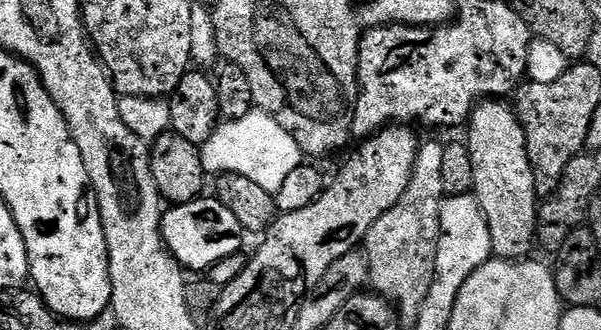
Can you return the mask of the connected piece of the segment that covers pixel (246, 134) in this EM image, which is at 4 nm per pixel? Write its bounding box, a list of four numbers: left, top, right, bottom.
[200,109,304,194]

